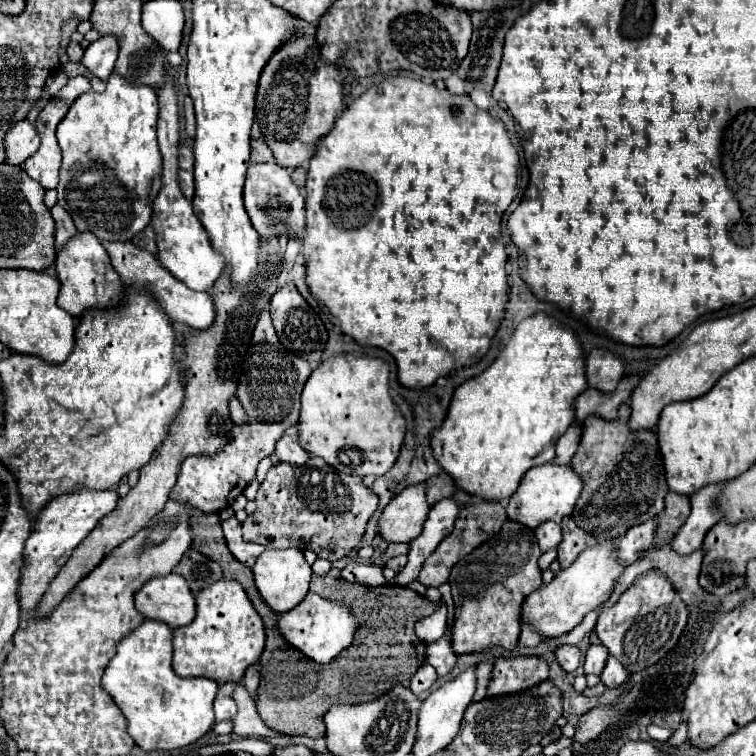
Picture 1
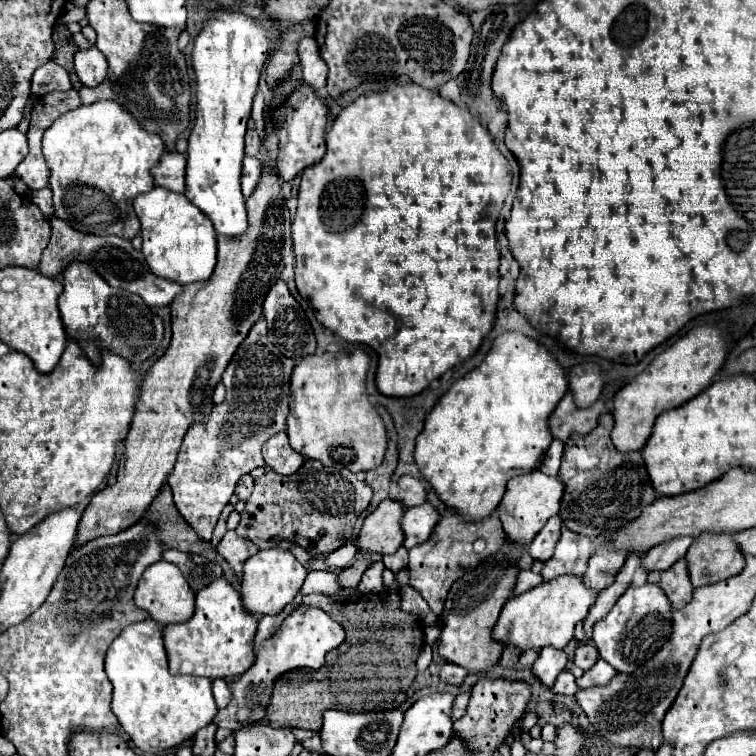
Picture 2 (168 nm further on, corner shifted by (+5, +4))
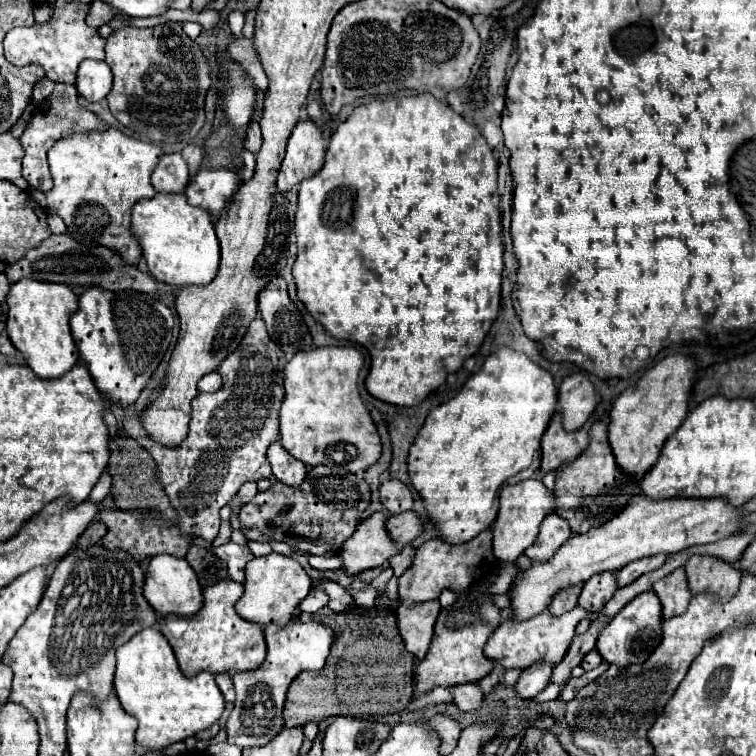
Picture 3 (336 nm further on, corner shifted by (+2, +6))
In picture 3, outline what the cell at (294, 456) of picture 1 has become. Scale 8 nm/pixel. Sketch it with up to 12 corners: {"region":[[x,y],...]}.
{"region":[[274,442],[268,460],[276,480],[298,486],[306,466]]}

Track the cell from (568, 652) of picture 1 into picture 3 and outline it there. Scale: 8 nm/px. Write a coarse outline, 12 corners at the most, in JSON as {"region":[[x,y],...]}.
{"region":[[528,666],[516,682],[518,696],[538,696],[550,684],[554,666]]}

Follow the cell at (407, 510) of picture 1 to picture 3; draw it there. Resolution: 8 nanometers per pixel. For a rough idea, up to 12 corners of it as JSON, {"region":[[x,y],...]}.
{"region":[[374,512],[342,546],[342,568],[358,574],[398,554],[388,514]]}

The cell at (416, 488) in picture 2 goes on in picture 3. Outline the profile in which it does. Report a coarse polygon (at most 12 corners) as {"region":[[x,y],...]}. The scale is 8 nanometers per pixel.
{"region":[[400,480],[380,484],[388,514],[412,508],[414,494]]}

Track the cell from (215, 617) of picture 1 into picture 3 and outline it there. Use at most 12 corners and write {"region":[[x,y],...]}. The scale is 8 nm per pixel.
{"region":[[242,584],[204,588],[186,632],[168,638],[186,676],[258,668],[266,642],[234,610]]}

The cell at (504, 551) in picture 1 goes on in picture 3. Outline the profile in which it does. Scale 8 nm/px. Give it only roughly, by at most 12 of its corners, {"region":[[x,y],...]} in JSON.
{"region":[[468,590],[444,608],[418,690],[478,682],[500,624],[490,590]]}

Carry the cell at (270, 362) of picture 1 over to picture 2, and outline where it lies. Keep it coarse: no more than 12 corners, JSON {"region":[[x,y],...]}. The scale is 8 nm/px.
{"region":[[259,320],[227,396],[187,432],[167,482],[211,540],[237,480],[285,430],[295,362]]}

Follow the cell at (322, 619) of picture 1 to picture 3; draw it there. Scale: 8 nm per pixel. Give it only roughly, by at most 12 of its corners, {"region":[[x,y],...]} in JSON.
{"region":[[264,626],[268,654],[232,676],[228,742],[264,746],[284,726],[290,682],[324,668],[336,632]]}

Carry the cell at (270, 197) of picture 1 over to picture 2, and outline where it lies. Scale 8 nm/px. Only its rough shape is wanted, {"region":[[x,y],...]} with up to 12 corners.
{"region":[[256,157],[243,159],[241,189],[245,199],[261,178]]}

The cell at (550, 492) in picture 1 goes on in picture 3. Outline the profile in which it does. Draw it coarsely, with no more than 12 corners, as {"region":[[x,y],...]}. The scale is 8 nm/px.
{"region":[[542,480],[504,486],[496,558],[514,562],[556,510]]}

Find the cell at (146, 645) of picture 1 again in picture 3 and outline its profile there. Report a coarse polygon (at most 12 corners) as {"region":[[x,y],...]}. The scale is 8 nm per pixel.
{"region":[[156,628],[116,650],[136,742],[164,750],[212,726],[210,672],[186,678]]}

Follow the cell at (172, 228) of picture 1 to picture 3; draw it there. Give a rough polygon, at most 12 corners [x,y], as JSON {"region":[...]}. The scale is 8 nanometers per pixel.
{"region":[[184,194],[132,208],[150,274],[210,284],[220,246]]}

